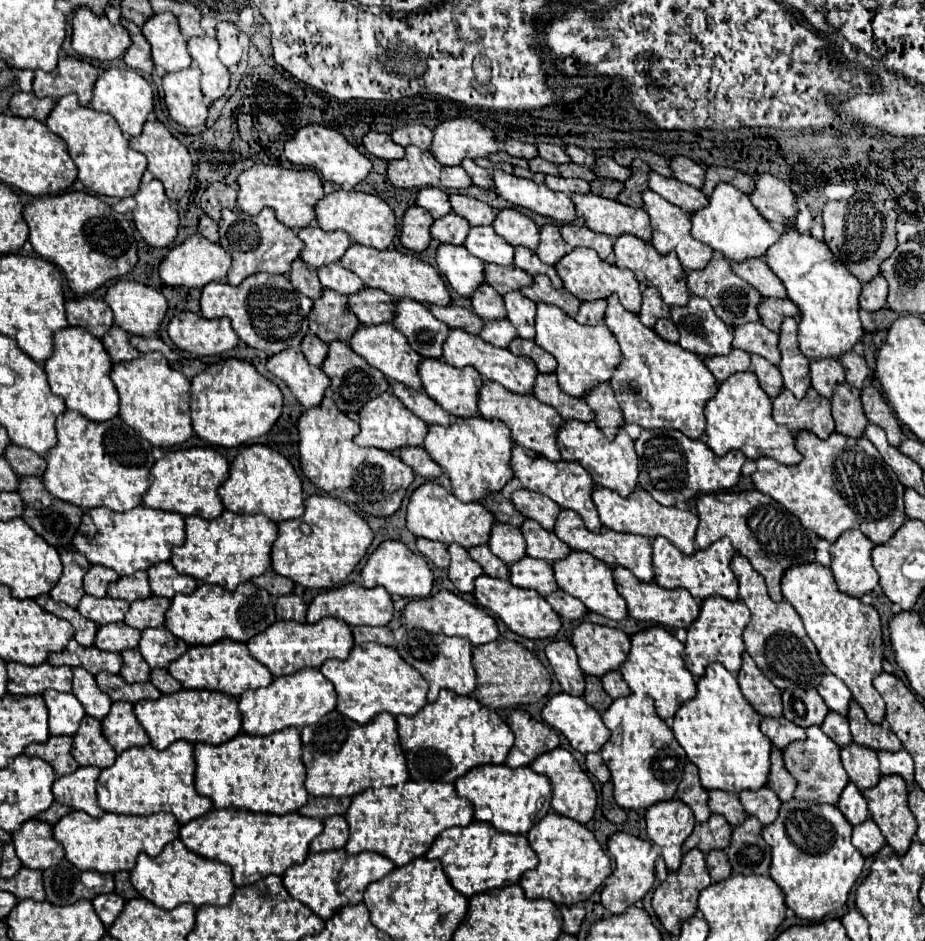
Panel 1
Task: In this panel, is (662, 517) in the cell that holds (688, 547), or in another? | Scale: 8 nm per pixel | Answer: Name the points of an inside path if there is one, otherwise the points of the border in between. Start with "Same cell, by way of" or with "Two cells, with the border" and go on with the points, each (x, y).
Same cell, by way of (675, 528)

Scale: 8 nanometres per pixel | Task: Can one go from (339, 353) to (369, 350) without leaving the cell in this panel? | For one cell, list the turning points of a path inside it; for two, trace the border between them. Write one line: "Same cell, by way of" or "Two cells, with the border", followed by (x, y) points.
Two cells, with the border (347, 343), (356, 354), (362, 356), (370, 366), (382, 372), (390, 382)

